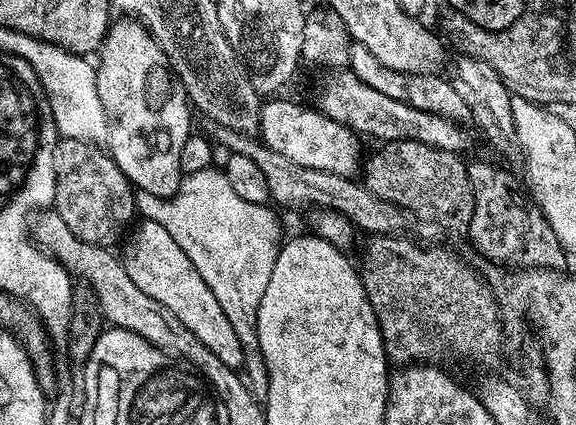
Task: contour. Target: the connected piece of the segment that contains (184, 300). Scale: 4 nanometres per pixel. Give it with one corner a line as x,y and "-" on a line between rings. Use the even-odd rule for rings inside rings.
143,219
132,226
132,229
126,234
121,248
119,251
121,263
124,270
127,271
127,275
134,281
135,286
139,287
145,295
150,295
151,299
155,299
156,302
167,307
204,346
207,346
213,354
220,356
220,361
225,366
236,371
240,370
244,363
244,355
239,338
236,336
215,294
203,281
203,278
193,266
193,262
189,260
185,251
179,247
171,234
160,223

